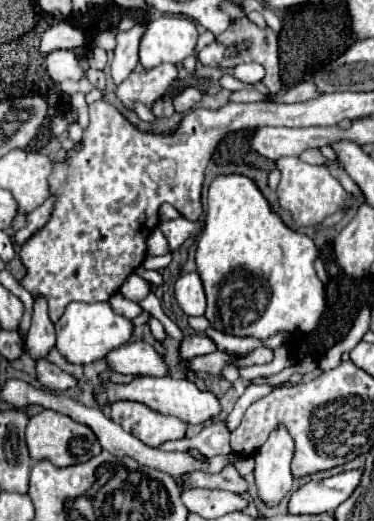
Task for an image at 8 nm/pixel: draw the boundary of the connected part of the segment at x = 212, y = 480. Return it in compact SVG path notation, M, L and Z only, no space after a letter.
M230 465L230 469L222 469L222 473L210 475L210 473L190 473L186 479L192 487L202 487L202 489L226 489L234 493L246 493L248 491L248 481L236 471L236 467Z

